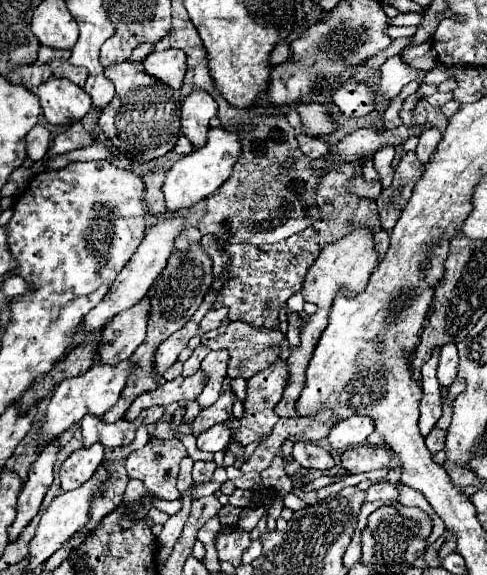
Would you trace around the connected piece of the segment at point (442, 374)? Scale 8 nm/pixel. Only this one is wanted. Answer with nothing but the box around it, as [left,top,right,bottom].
[436,342,458,388]

